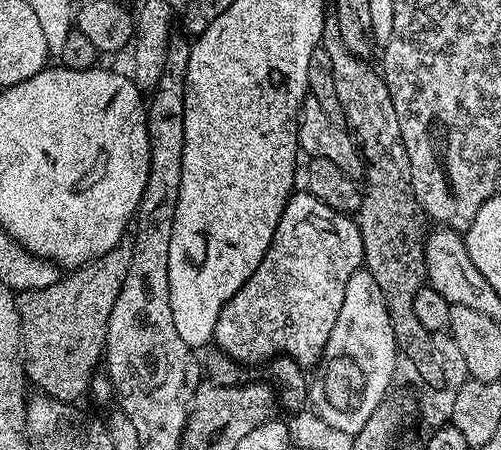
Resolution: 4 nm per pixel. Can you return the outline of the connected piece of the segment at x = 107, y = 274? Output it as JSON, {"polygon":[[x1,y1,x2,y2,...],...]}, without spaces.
{"polygon":[[130,239,120,240,109,254,91,260,82,268,60,275,57,282,45,286,45,290,29,290,18,293,19,325,23,335,23,354,27,378,36,389,42,390,55,400,78,401,78,396,92,385,96,375,95,367,100,367,107,347,107,327,109,314,113,314,113,302,125,286,125,274,129,274,129,262,133,262,133,243]]}

